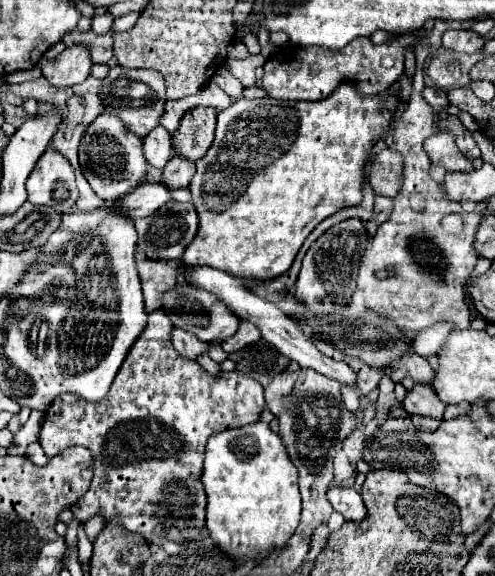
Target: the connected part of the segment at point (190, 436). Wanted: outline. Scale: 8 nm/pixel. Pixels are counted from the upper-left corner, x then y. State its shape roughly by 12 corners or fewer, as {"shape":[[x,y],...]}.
{"shape":[[164,311],[98,403],[56,397],[48,457],[92,451],[72,507],[168,557],[204,533],[208,437],[262,385],[172,349]]}

